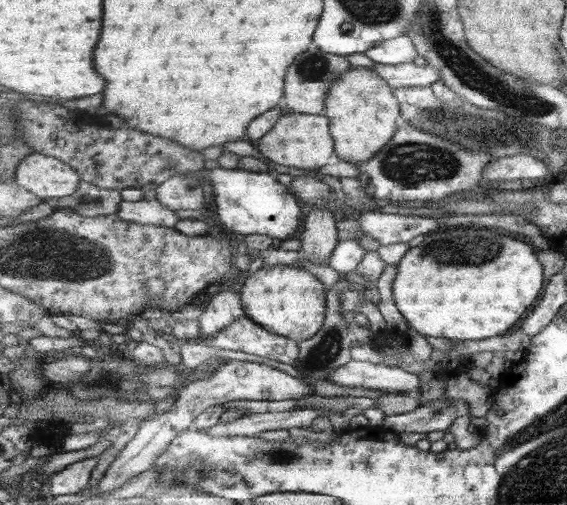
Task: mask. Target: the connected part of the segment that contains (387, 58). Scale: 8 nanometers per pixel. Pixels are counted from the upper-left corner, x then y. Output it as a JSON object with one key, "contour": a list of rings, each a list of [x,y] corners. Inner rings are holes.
{"contour":[[[400,36],[390,41],[382,41],[378,46],[365,52],[374,63],[403,65],[412,62],[419,55],[412,37]]]}

